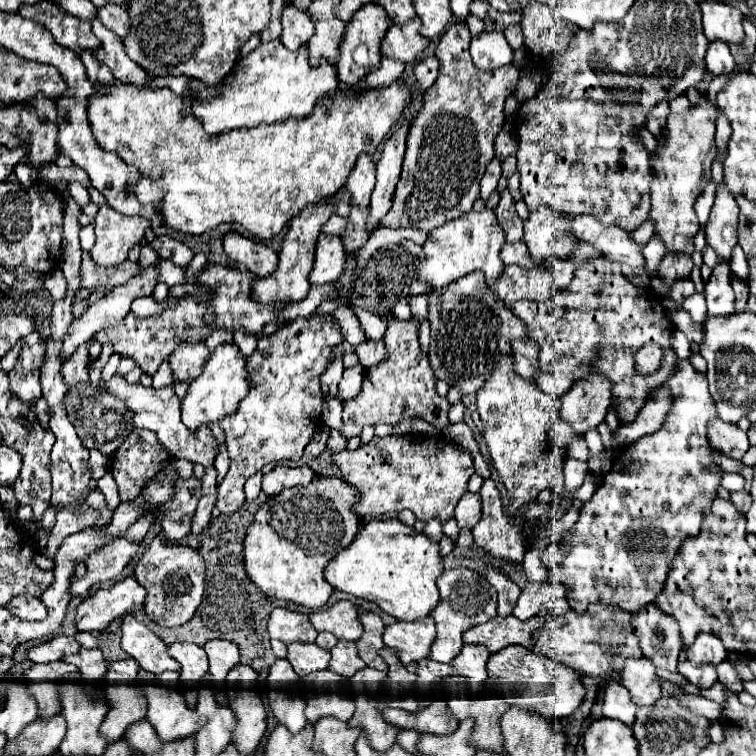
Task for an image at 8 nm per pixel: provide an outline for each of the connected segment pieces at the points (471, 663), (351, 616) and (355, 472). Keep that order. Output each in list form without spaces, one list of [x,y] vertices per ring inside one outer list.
[[[465,645],[451,663],[445,665],[445,663],[427,661],[427,667],[437,679],[459,675],[459,677],[467,677],[468,683],[481,686],[487,679],[487,671],[485,671],[487,659],[489,659],[489,651],[485,645]]]
[[[339,601],[327,609],[313,611],[309,619],[317,631],[329,631],[339,641],[357,641],[363,633],[357,609],[351,601]]]
[[[437,433],[433,437],[421,435],[387,435],[375,437],[371,443],[361,445],[357,451],[333,453],[333,461],[339,467],[343,481],[359,491],[359,499],[353,507],[361,519],[381,517],[385,513],[399,513],[411,509],[419,521],[441,519],[441,523],[453,519],[455,505],[467,493],[467,481],[475,473],[473,459],[465,449],[459,449],[447,435]]]

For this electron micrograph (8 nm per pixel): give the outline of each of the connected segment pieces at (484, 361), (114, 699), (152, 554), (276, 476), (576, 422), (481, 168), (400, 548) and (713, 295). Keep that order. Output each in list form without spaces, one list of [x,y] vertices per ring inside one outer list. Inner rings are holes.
[[[475,271],[467,277],[443,287],[433,289],[429,295],[429,323],[431,347],[429,361],[437,379],[447,381],[463,395],[479,391],[483,381],[491,375],[495,361],[511,353],[513,339],[527,339],[525,325],[487,289],[483,273]]]
[[[105,685],[105,699],[109,711],[99,733],[109,743],[115,743],[123,737],[127,725],[145,719],[147,701],[143,701],[143,693],[135,685]]]
[[[155,537],[135,567],[135,579],[145,587],[145,613],[161,627],[185,625],[201,603],[205,589],[205,563],[199,553],[187,545],[167,545]]]
[[[277,465],[273,471],[269,471],[263,477],[261,489],[267,495],[277,495],[287,487],[297,487],[297,485],[307,485],[313,479],[313,471],[309,467],[287,467],[287,465]]]
[[[591,377],[591,381],[581,381],[575,383],[561,399],[561,419],[567,421],[575,433],[585,435],[591,429],[597,429],[599,423],[605,421],[607,409],[611,403],[611,389],[607,389],[607,381],[599,381],[599,377]]]
[[[455,23],[443,33],[437,45],[435,55],[441,63],[441,73],[429,87],[425,105],[409,131],[393,207],[391,213],[383,217],[381,227],[433,231],[471,211],[473,203],[479,199],[479,183],[485,175],[485,167],[495,157],[493,143],[505,121],[503,103],[517,91],[521,69],[507,65],[483,73],[481,69],[475,69],[471,61],[469,43],[471,33],[467,25]]]
[[[387,519],[363,525],[353,543],[329,561],[325,579],[337,591],[381,605],[395,619],[415,621],[429,615],[439,603],[435,581],[441,573],[443,559],[439,555],[439,543],[433,543],[427,535],[417,533],[399,519]]]
[[[721,261],[715,269],[711,279],[705,285],[705,299],[707,299],[707,319],[711,317],[731,317],[735,313],[735,295],[729,281],[729,265]]]

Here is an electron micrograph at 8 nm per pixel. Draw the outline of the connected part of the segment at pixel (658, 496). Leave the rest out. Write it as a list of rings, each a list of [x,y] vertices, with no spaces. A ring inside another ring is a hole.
[[[679,361],[677,371],[665,385],[671,389],[675,401],[663,427],[655,435],[641,437],[619,455],[619,471],[611,471],[603,477],[593,499],[583,505],[577,525],[563,537],[561,545],[569,549],[563,565],[549,569],[551,581],[565,585],[569,607],[575,613],[585,613],[587,607],[595,603],[637,613],[643,605],[653,603],[663,589],[671,559],[677,555],[685,537],[695,537],[699,533],[701,519],[709,513],[711,501],[721,485],[721,469],[713,465],[707,439],[707,423],[717,417],[717,409],[709,395],[705,375],[697,373],[689,361]]]

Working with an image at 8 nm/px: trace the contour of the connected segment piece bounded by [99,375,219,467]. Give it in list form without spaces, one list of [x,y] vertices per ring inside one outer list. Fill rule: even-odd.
[[[113,375],[111,381],[99,381],[99,385],[109,391],[111,395],[115,395],[117,399],[123,399],[127,403],[127,407],[135,413],[133,415],[133,423],[137,429],[151,429],[159,441],[163,441],[163,445],[167,447],[167,451],[173,457],[179,459],[187,459],[191,463],[201,463],[203,467],[211,467],[217,453],[219,453],[219,443],[215,441],[215,437],[211,435],[211,429],[199,429],[199,433],[195,433],[195,437],[191,437],[191,431],[187,431],[187,427],[181,421],[181,401],[175,395],[173,387],[169,391],[167,389],[145,389],[141,383],[129,385],[125,381],[123,375]]]

